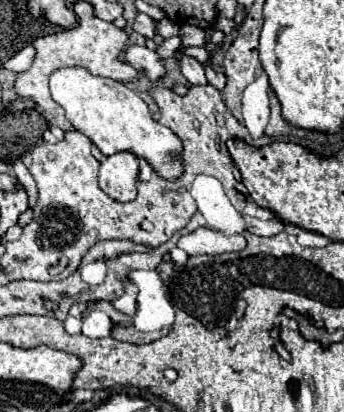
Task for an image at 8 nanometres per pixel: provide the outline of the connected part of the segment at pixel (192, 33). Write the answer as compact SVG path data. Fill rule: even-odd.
M183 26L183 28L181 28L181 34L179 34L179 36L181 36L181 46L180 46L179 50L177 50L177 52L175 53L175 58L178 59L178 60L181 59L180 56L181 56L181 47L182 47L182 44L184 46L204 46L205 45L205 31L203 29L201 29L201 28L193 28L193 26Z

